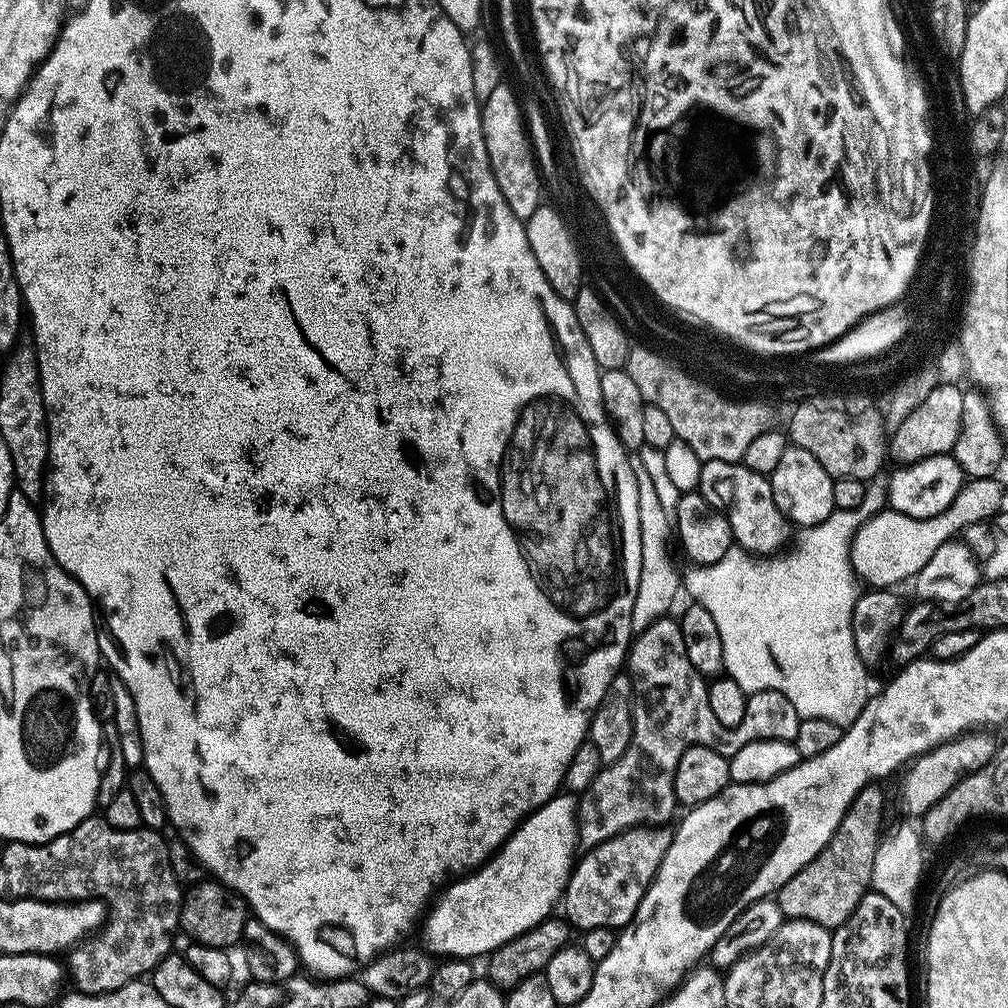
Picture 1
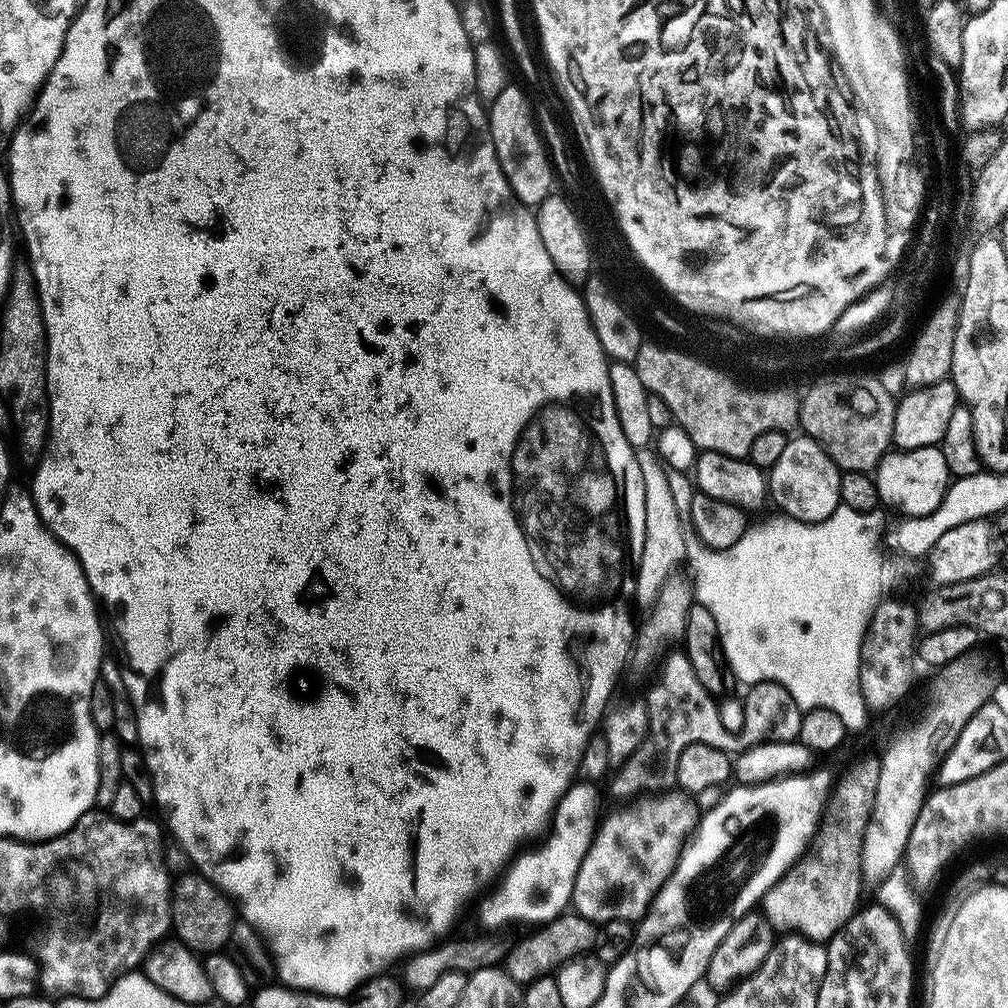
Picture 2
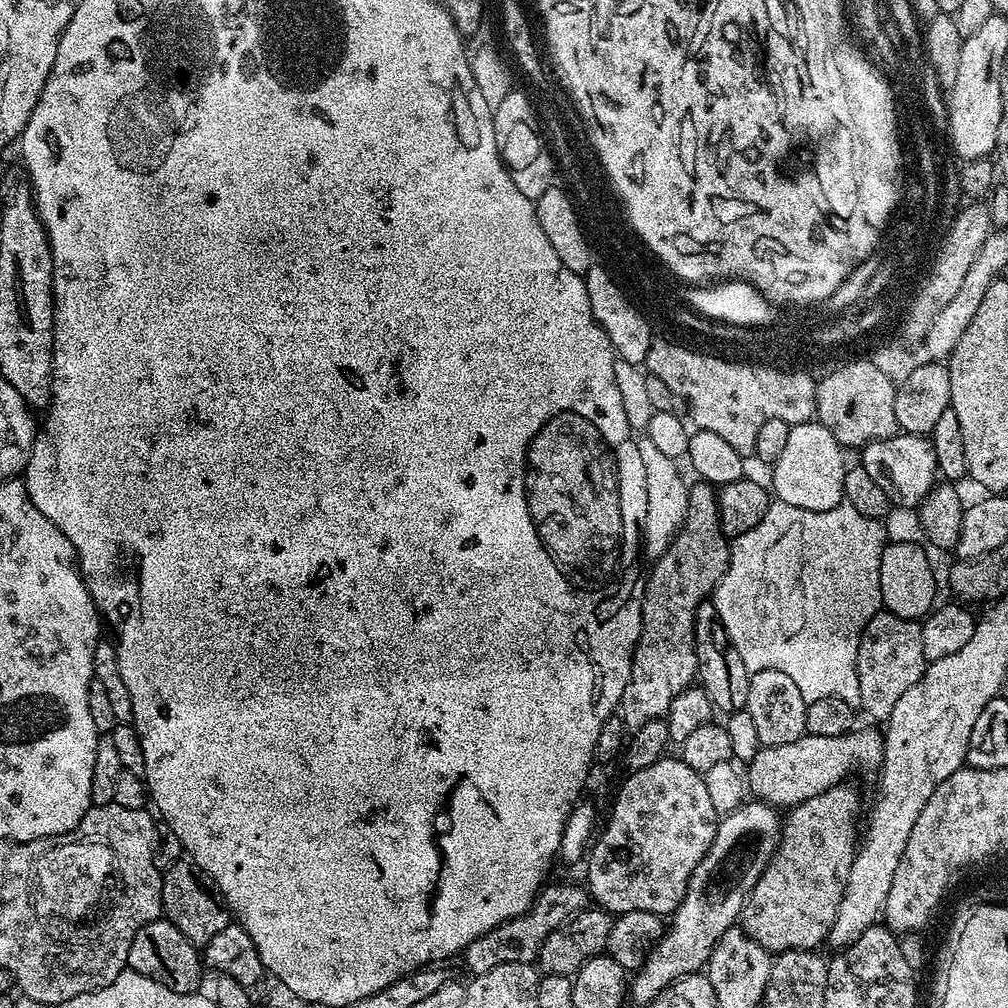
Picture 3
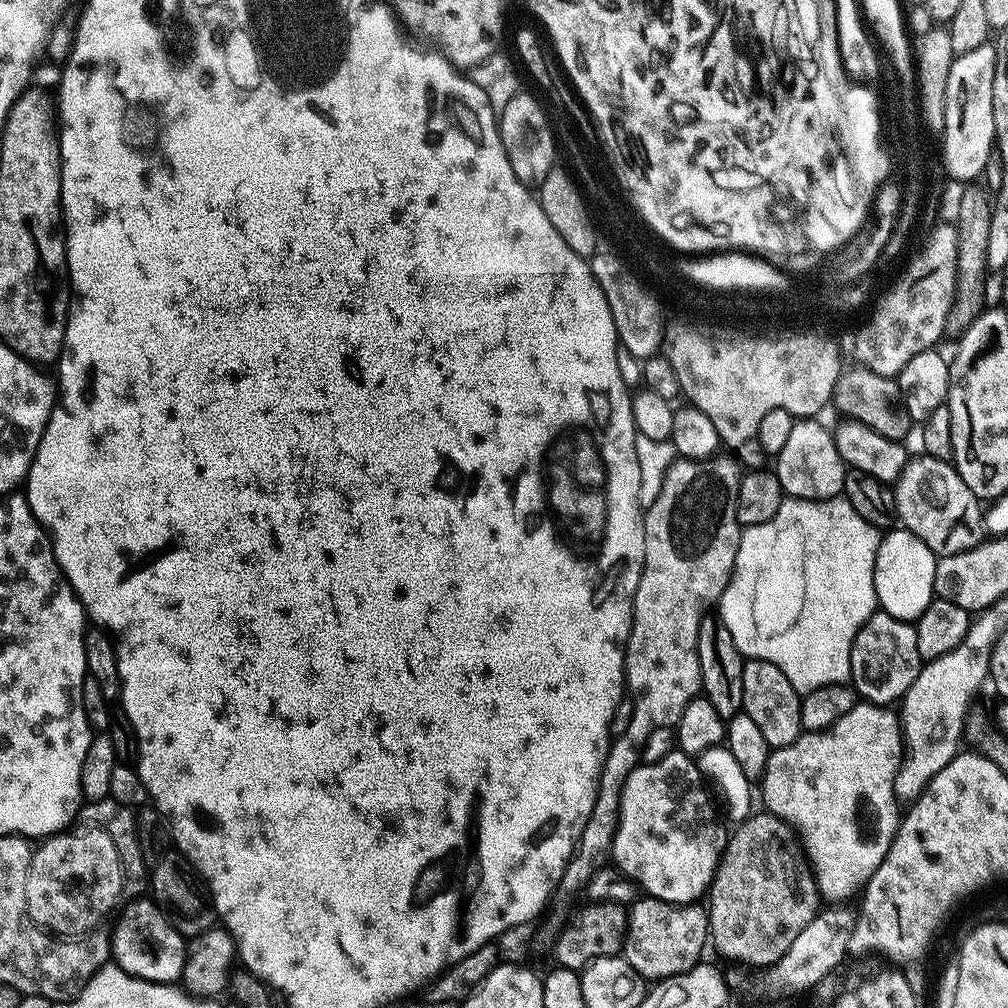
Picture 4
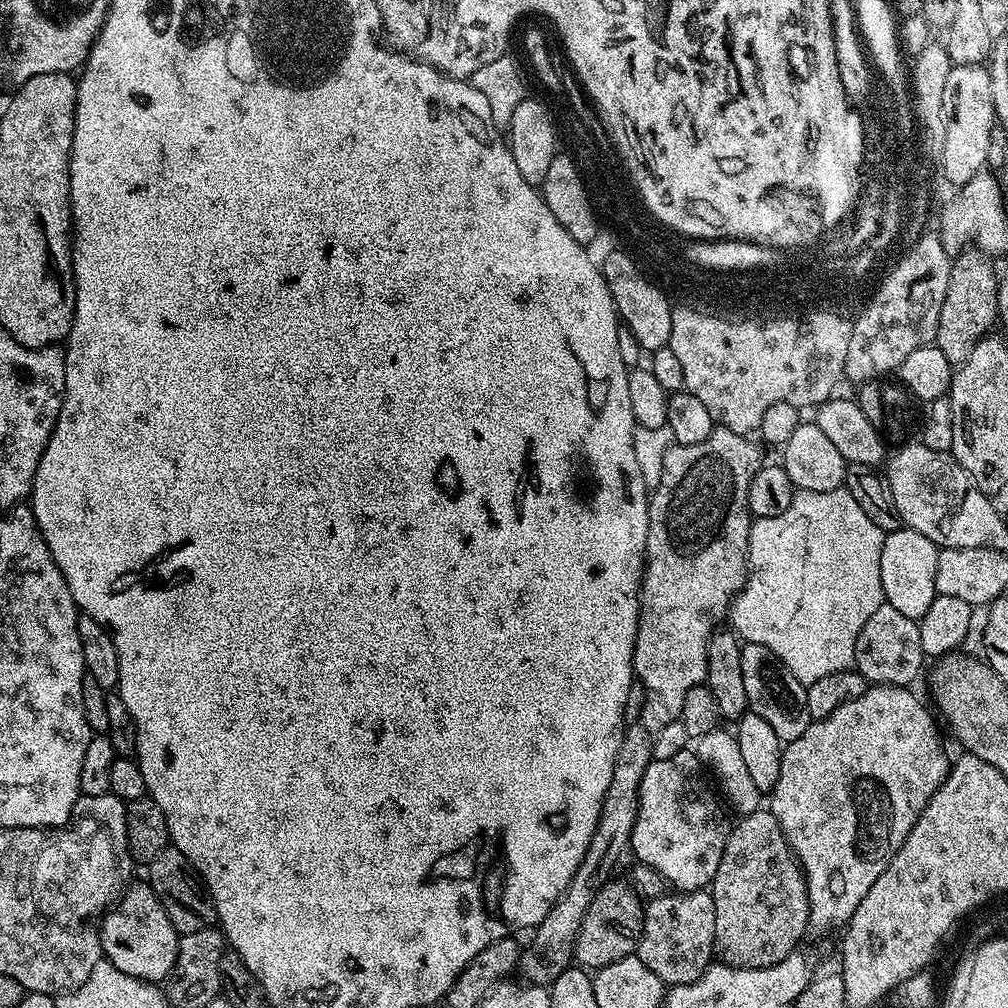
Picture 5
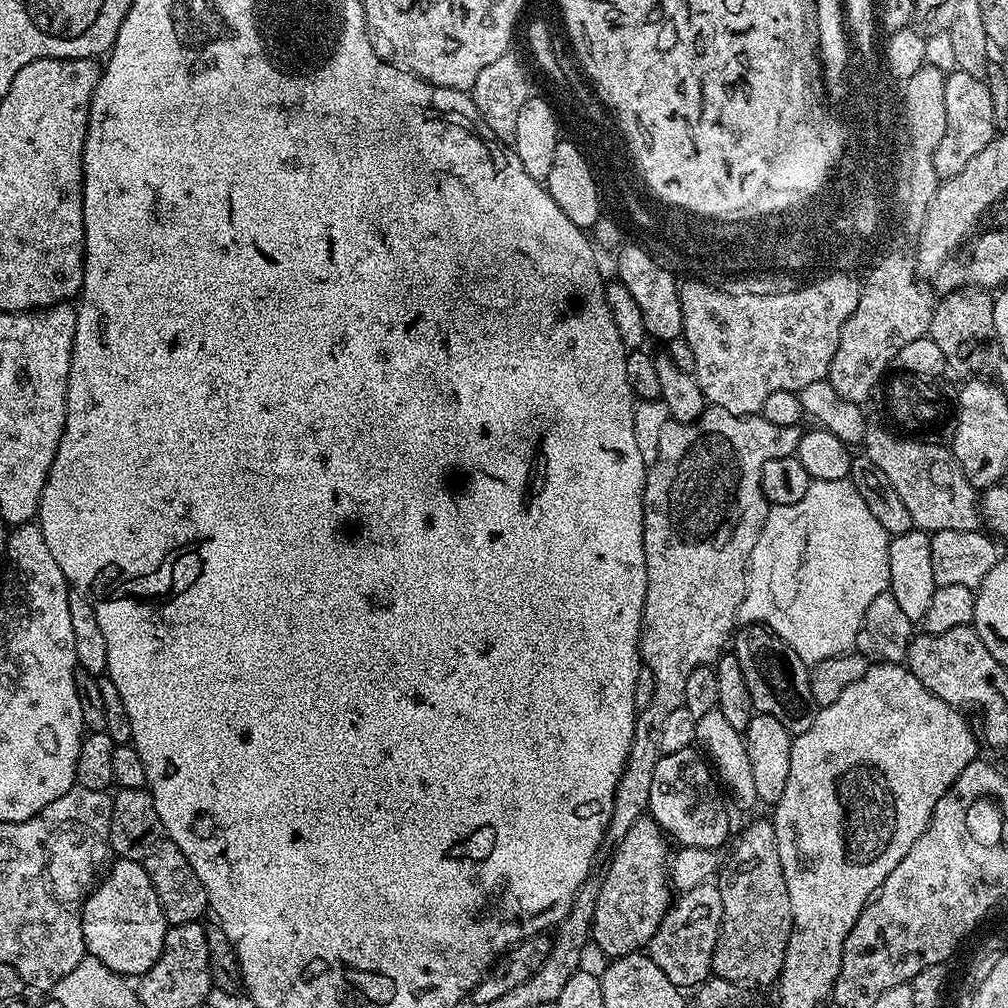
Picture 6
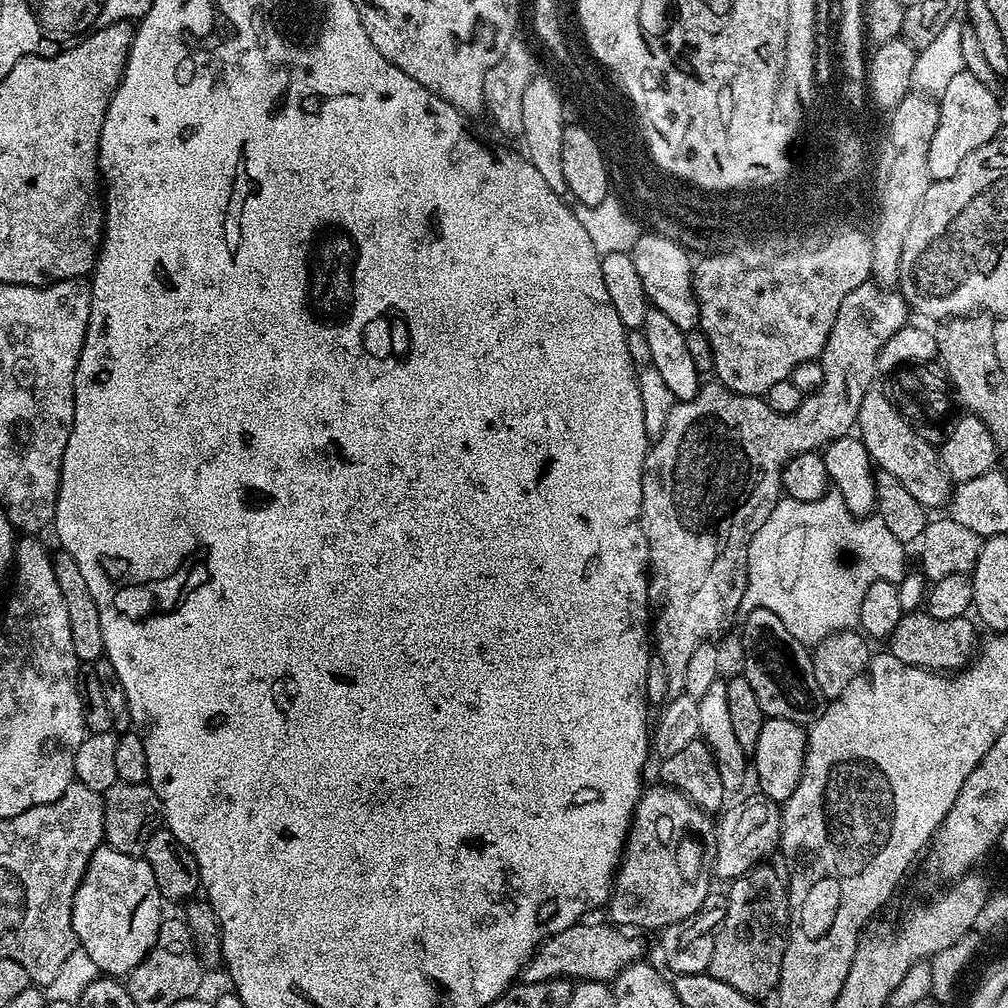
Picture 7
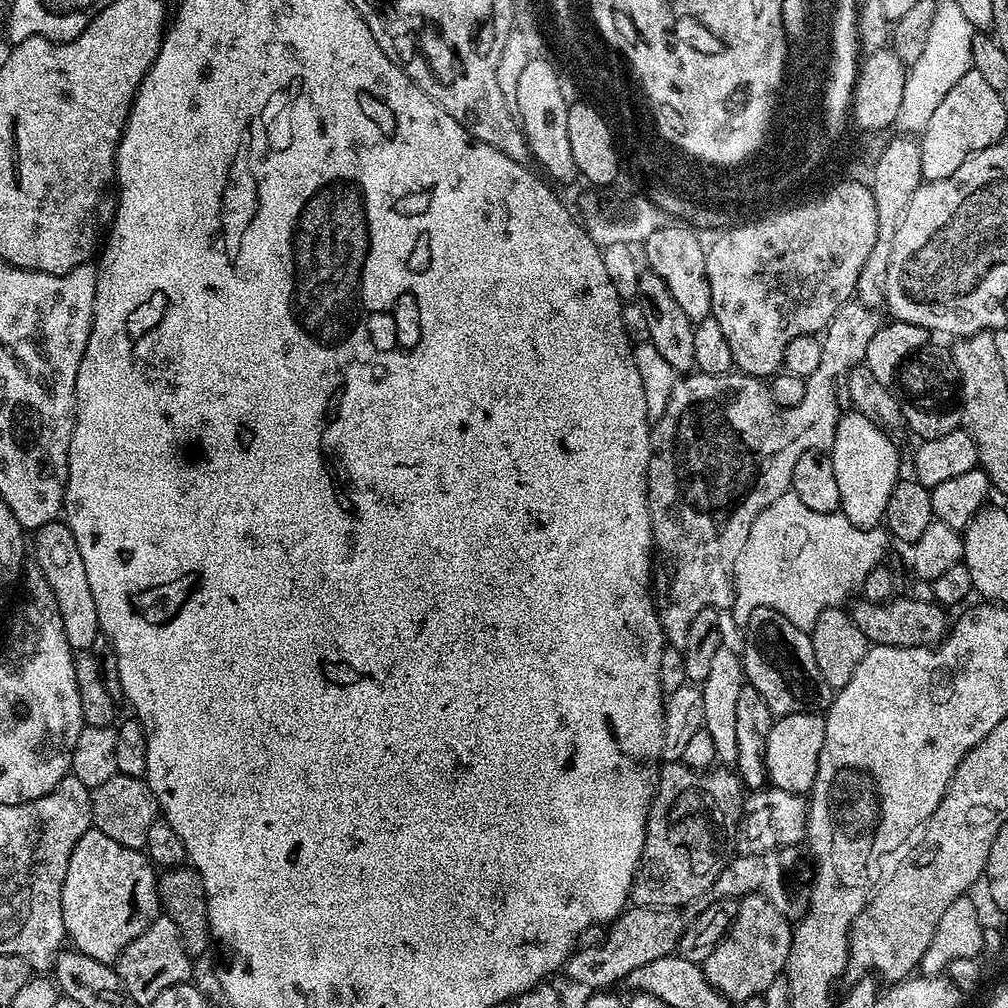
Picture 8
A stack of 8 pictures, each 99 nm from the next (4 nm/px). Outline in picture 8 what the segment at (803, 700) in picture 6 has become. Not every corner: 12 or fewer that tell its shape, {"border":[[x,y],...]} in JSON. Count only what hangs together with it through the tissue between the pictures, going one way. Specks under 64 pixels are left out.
{"border":[[756,608],[745,681],[773,717],[827,709],[834,690],[812,637]]}

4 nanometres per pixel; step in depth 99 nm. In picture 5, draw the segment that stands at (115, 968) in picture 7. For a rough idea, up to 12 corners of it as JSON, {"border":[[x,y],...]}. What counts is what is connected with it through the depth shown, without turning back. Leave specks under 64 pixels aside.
{"border":[[129,883],[99,926],[103,959],[171,976],[180,936],[151,884]]}

